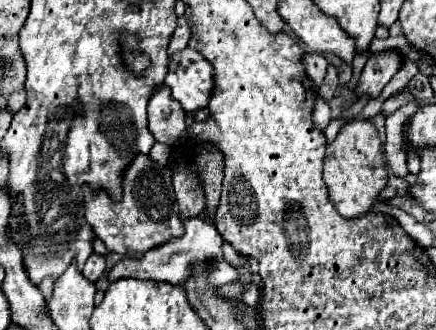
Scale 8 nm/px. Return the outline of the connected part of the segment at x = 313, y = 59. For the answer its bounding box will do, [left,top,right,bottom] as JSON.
[303,54,327,86]

